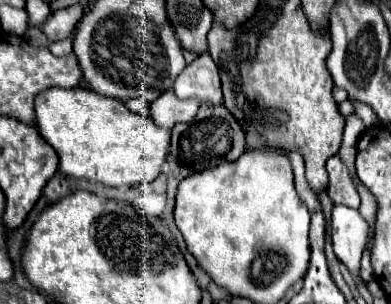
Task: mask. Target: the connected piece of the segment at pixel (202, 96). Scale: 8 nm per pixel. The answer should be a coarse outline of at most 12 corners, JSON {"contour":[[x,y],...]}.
{"contour":[[205,53],[175,79],[181,101],[223,105],[219,71]]}

